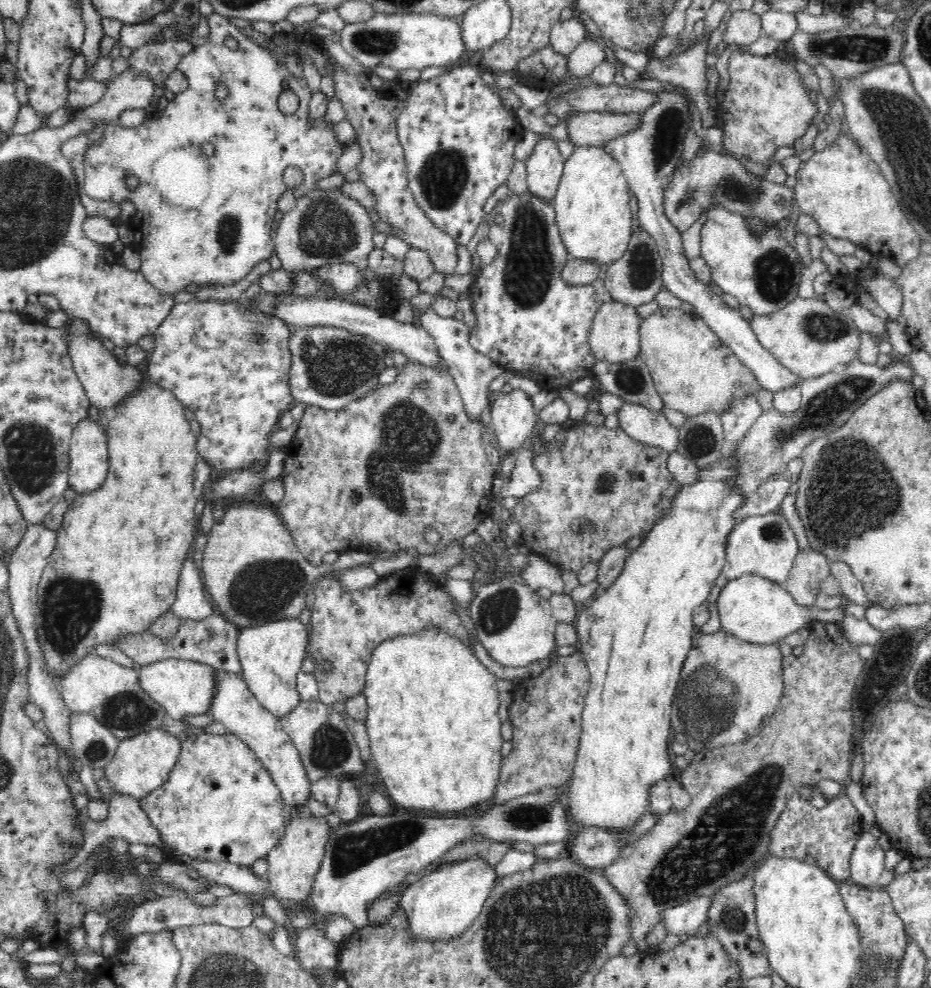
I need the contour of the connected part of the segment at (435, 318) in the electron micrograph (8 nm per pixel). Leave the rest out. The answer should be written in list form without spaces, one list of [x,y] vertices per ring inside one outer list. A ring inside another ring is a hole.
[[[430,307],[426,308],[426,310],[420,310],[420,314],[417,314],[416,319],[420,320],[420,325],[418,324],[418,326],[422,327],[434,339],[439,358],[451,371],[455,384],[459,388],[460,394],[462,394],[462,400],[464,405],[466,405],[468,415],[480,419],[483,408],[488,405],[488,386],[504,370],[494,363],[494,360],[480,354],[471,346],[472,320],[470,316],[469,314],[468,319],[465,320],[456,320],[453,317],[443,318],[435,314],[433,308]]]

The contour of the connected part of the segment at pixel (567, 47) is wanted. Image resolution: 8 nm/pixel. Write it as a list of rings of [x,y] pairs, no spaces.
[[[578,15],[560,20],[551,28],[550,44],[558,53],[569,55],[578,44],[586,40],[587,29]]]

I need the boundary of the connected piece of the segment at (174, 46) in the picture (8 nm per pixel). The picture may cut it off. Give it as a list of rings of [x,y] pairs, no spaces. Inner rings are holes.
[[[165,38],[160,42],[148,41],[146,44],[140,45],[128,58],[129,66],[132,69],[140,69],[142,71],[155,74],[169,74],[174,72],[178,61],[193,47],[188,41],[171,40]]]

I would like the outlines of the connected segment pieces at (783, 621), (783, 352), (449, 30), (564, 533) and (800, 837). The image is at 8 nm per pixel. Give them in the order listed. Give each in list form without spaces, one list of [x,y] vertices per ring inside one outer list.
[[[750,573],[726,582],[716,598],[716,612],[724,632],[758,644],[782,642],[788,634],[816,620],[830,623],[840,622],[844,618],[840,608],[820,609],[817,605],[814,608],[800,608],[781,584]]]
[[[817,296],[810,299],[798,297],[770,317],[754,316],[750,324],[759,344],[770,351],[792,375],[802,380],[816,379],[839,369],[844,370],[858,358],[862,336],[850,313],[829,308]]]
[[[374,13],[364,22],[344,25],[339,33],[344,50],[369,69],[381,65],[421,71],[432,66],[452,68],[466,60],[461,21],[444,13]]]
[[[578,422],[568,430],[562,450],[552,446],[532,458],[535,469],[540,472],[541,485],[518,499],[512,515],[512,520],[521,526],[522,544],[554,562],[560,570],[566,568],[577,573],[588,562],[599,561],[611,548],[652,532],[656,520],[670,514],[674,496],[681,488],[680,484],[672,482],[673,475],[667,469],[668,458],[665,451],[632,441],[621,429],[608,430],[604,425]]]
[[[796,791],[772,831],[770,855],[808,862],[819,866],[837,882],[849,882],[852,850],[862,834],[860,816],[847,795],[827,801],[825,807],[816,809]]]

